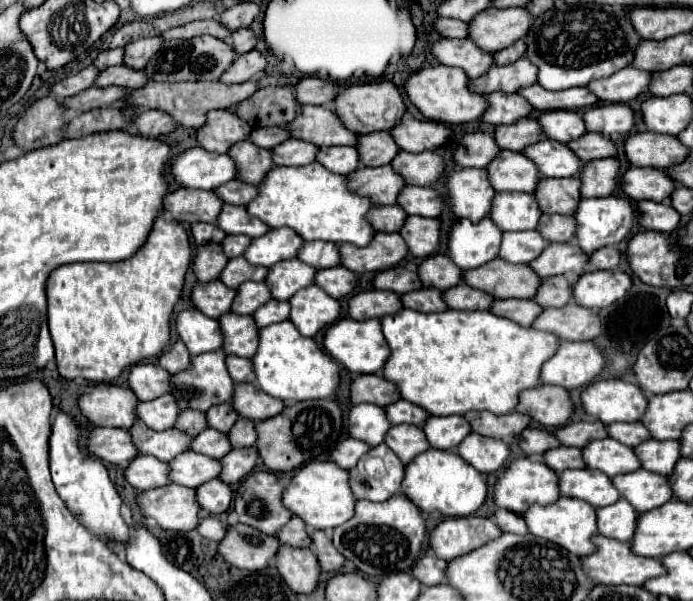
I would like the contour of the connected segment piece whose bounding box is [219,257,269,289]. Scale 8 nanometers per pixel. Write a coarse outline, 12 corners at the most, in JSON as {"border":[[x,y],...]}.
{"border":[[245,257],[229,259],[219,279],[237,289],[245,281],[265,281],[267,267]]}

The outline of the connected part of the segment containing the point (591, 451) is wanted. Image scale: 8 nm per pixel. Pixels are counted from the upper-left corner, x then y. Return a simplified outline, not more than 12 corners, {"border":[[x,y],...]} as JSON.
{"border":[[611,437],[583,449],[589,469],[609,477],[641,469],[635,449]]}

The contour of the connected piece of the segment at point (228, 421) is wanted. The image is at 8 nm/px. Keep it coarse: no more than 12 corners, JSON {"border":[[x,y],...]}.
{"border":[[231,403],[207,411],[209,427],[229,433],[239,419]]}

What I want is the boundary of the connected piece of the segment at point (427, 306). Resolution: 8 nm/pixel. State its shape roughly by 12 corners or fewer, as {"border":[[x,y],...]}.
{"border":[[425,287],[403,295],[413,311],[439,313],[449,309],[443,291]]}

